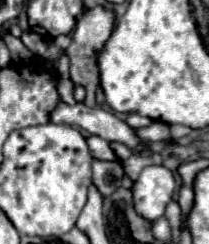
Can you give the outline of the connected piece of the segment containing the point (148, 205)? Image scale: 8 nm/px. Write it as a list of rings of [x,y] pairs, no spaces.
[[[147,166],[133,184],[133,200],[139,216],[155,222],[177,190],[175,176],[165,166]]]

